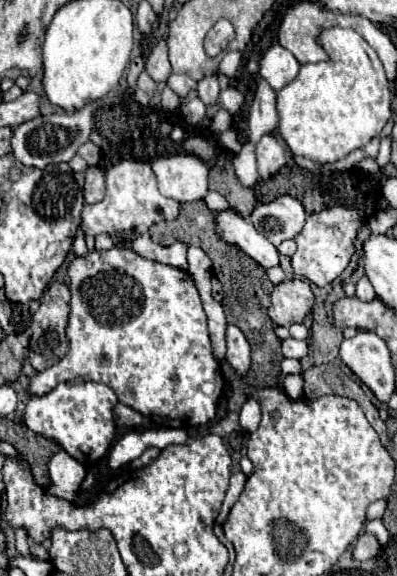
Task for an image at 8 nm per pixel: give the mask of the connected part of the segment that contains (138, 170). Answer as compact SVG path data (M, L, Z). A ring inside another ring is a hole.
M119 161L107 171L107 195L105 195L105 199L95 203L95 205L83 207L81 229L85 235L93 235L93 237L97 237L99 233L107 233L107 235L111 235L111 239L117 245L131 249L145 259L187 271L187 243L177 241L177 243L173 243L173 247L165 249L165 247L153 243L149 237L149 227L153 223L165 221L165 219L175 219L177 215L179 215L179 201L169 199L169 197L159 193L157 179L147 163ZM123 233L135 233L137 237L123 239L121 237Z

